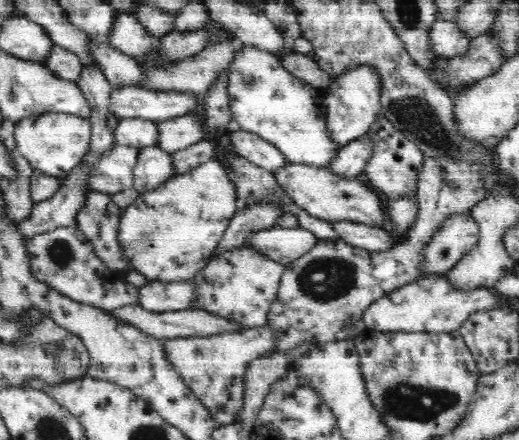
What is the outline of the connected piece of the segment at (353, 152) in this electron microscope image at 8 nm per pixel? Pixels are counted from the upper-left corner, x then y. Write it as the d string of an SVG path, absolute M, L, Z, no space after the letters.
M367 132L358 140L353 140L349 145L343 146L326 169L341 178L362 176L367 161L375 150L375 145L369 141L369 135L370 133Z

